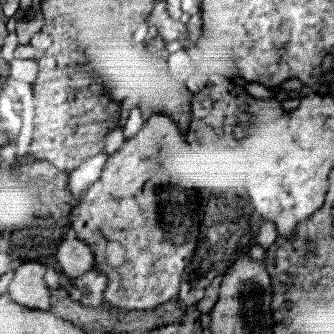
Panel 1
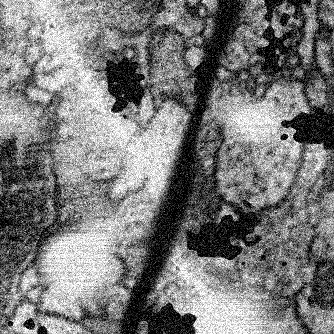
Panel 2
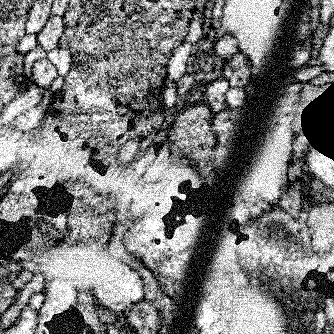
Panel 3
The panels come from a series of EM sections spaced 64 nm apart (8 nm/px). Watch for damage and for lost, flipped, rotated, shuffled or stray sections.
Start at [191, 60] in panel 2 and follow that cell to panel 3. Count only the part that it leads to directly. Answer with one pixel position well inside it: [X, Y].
[216, 90]

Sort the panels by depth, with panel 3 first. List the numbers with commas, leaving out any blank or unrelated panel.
3, 1, 2

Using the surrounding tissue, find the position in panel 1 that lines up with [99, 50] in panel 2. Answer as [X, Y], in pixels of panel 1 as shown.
[90, 53]

